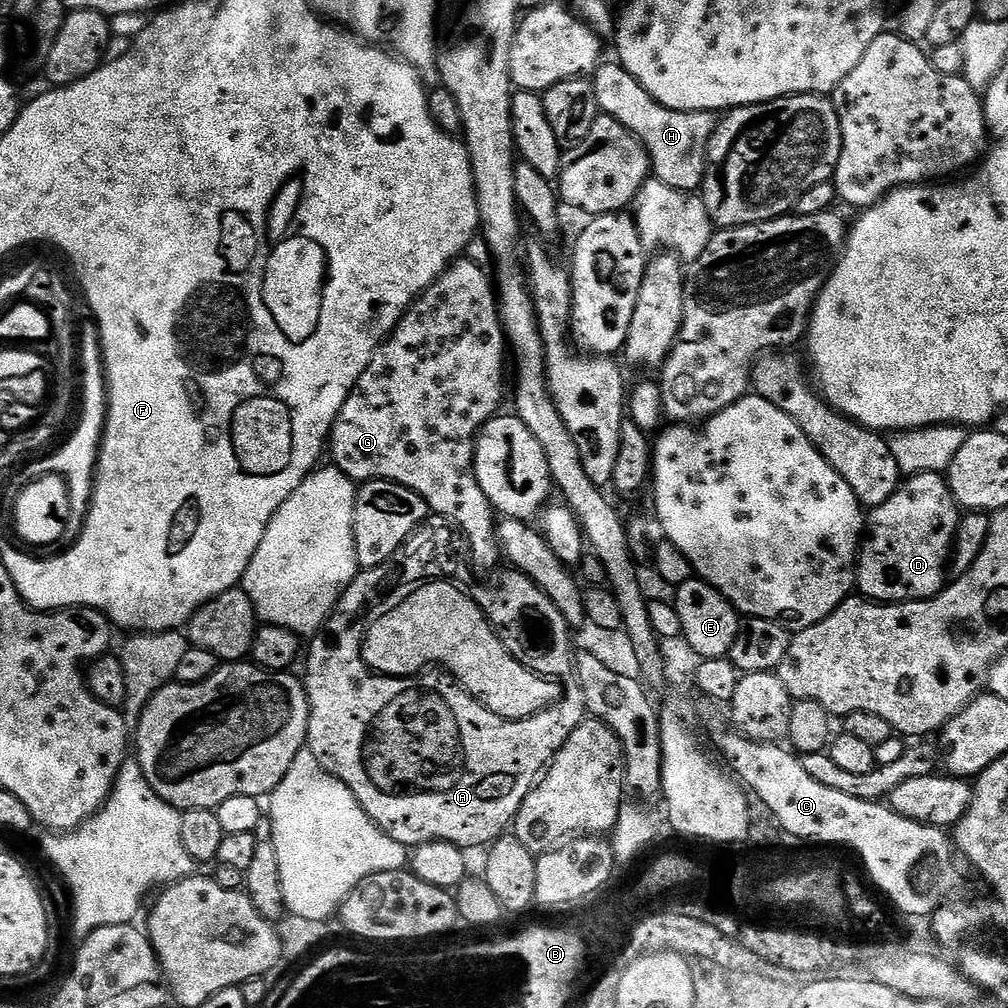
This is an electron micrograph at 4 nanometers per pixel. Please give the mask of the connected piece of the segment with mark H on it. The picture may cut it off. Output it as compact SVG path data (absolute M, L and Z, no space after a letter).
M619 62L601 63L591 81L601 113L622 122L642 142L655 179L674 190L695 193L708 169L708 143L718 123L717 113L679 112L662 106Z

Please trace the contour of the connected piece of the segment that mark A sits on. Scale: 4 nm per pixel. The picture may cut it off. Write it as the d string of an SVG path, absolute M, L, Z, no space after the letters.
M337 608L328 616L324 627L311 637L312 649L309 652L307 649L306 652L308 665L305 666L304 672L302 671L304 688L308 692L307 751L312 752L314 758L318 758L318 762L330 775L337 776L349 788L358 798L362 808L366 810L368 817L385 834L409 849L415 850L421 844L429 844L439 840L447 844L457 844L462 850L480 847L483 849L485 846L491 846L499 836L505 835L513 827L522 802L526 802L532 789L540 783L546 769L551 765L553 758L560 753L562 746L570 738L570 734L574 734L574 730L578 730L578 726L583 724L588 716L586 694L582 694L580 681L575 678L569 679L569 684L563 685L560 700L551 704L546 710L542 710L530 718L504 720L486 706L478 703L453 676L443 670L425 670L415 676L381 676L379 672L372 671L365 662L363 642L362 629L358 628L346 614L340 614Z

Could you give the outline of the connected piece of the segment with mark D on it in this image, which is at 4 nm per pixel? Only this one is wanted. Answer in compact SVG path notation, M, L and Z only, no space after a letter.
M941 473L907 477L890 499L867 513L866 535L856 565L859 595L873 602L907 602L930 600L943 592L944 572L946 576L961 515L962 509Z

